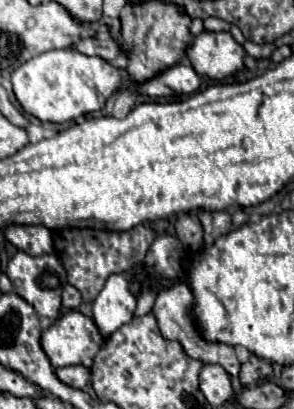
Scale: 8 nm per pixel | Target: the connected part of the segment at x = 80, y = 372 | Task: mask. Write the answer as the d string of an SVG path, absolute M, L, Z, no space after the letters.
M64 366L64 368L56 368L56 376L68 386L84 390L90 380L90 370L86 366Z

